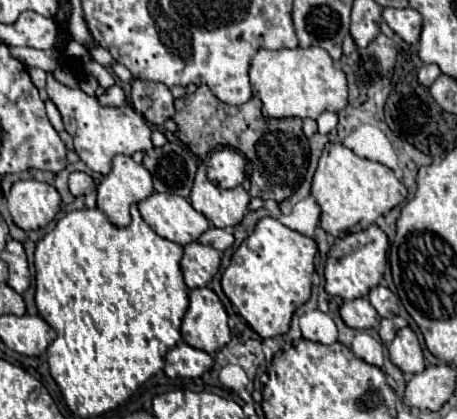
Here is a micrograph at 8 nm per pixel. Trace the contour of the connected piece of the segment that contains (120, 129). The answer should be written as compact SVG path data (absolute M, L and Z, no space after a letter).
M48 74L46 90L48 90L50 100L58 106L58 110L62 114L66 132L72 134L72 138L74 138L76 154L80 156L82 162L86 162L86 166L90 170L100 172L100 174L108 174L110 164L112 164L112 156L116 156L116 154L132 156L138 150L146 152L152 148L150 126L146 124L144 116L140 116L140 114L136 114L136 110L132 110L130 104L102 106L96 100L96 96L88 96L80 88L68 88L68 86L56 82L52 78L52 74Z

